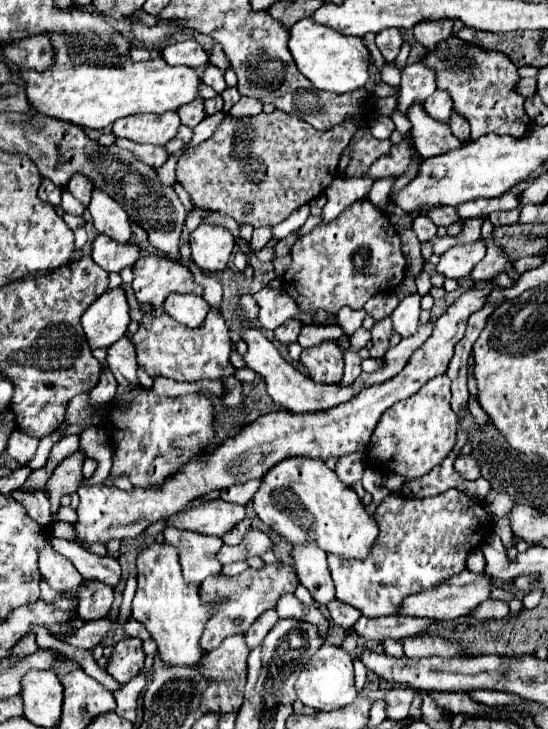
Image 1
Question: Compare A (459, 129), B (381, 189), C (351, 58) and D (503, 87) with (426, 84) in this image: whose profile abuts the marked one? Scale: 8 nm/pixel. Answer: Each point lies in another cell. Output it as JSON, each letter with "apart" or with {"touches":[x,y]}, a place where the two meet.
{"A":"apart","B":"apart","C":"apart","D":{"touches":[433,69]}}

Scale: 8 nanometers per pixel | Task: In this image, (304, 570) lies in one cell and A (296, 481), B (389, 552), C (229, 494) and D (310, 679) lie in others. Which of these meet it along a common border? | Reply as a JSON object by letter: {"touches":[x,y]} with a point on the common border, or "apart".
{"A":{"touches":[313,541]},"B":{"touches":[330,575]},"C":"apart","D":"apart"}

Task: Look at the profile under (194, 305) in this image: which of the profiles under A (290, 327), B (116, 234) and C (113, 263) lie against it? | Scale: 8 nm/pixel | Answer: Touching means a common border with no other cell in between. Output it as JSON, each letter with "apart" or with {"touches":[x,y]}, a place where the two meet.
{"A":"apart","B":"apart","C":"apart"}

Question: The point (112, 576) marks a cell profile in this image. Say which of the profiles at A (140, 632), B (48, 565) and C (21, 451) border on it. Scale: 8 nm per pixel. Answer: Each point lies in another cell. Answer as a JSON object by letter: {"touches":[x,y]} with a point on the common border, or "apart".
{"A":"apart","B":{"touches":[69,559]},"C":"apart"}

